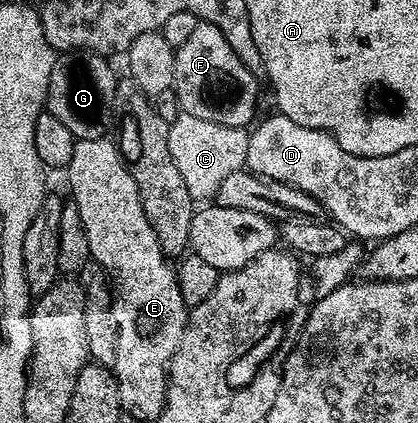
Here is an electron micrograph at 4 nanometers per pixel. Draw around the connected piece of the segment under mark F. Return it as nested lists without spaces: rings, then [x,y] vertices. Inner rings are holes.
[[[200,23],[194,26],[190,38],[182,42],[180,48],[175,49],[174,78],[172,79],[172,91],[176,94],[176,103],[180,112],[194,114],[194,118],[202,118],[206,122],[218,122],[218,126],[234,126],[235,128],[248,128],[257,119],[256,95],[260,88],[258,78],[246,70],[242,58],[230,50],[230,42],[213,24]]]

